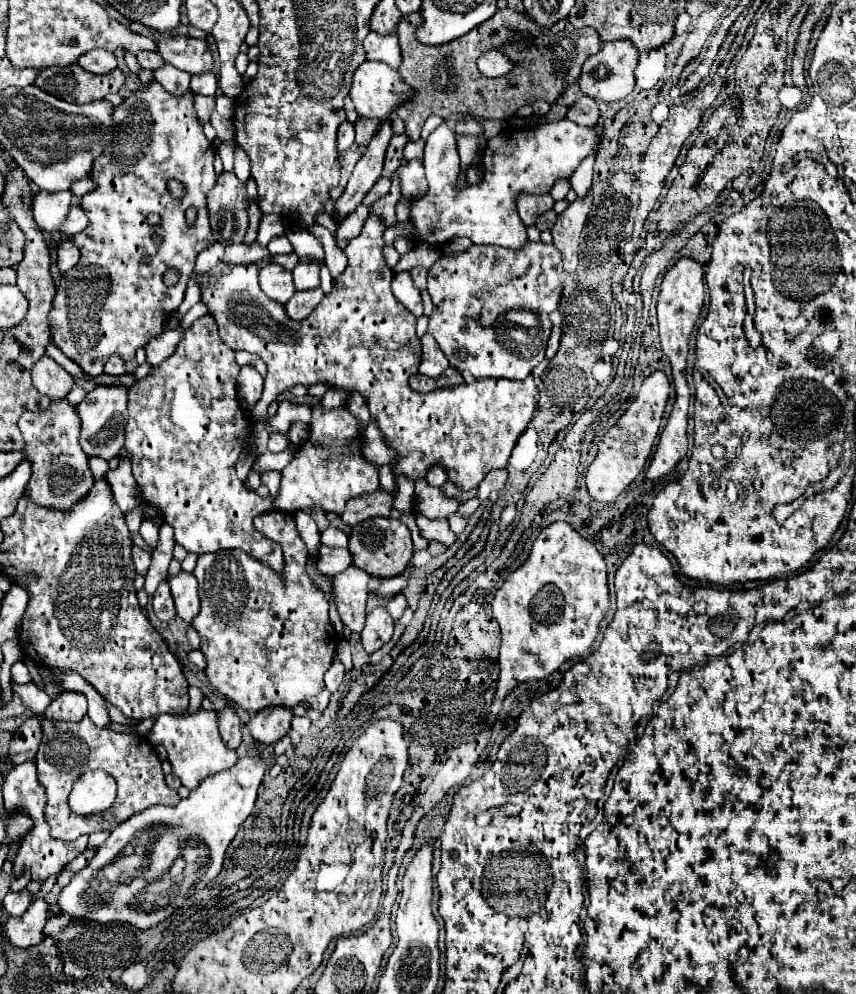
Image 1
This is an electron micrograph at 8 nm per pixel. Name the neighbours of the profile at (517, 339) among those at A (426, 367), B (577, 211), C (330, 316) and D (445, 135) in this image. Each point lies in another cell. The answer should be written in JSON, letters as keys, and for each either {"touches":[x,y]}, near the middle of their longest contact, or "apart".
{"A":{"touches":[439,346]},"B":{"touches":[558,250]},"C":{"touches":[500,378]},"D":{"touches":[500,245]}}

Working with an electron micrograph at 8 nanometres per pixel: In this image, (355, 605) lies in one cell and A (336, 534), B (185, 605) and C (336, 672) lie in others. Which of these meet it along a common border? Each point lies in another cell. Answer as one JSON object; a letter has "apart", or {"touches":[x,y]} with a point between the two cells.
{"A":"apart","B":"apart","C":"apart"}

